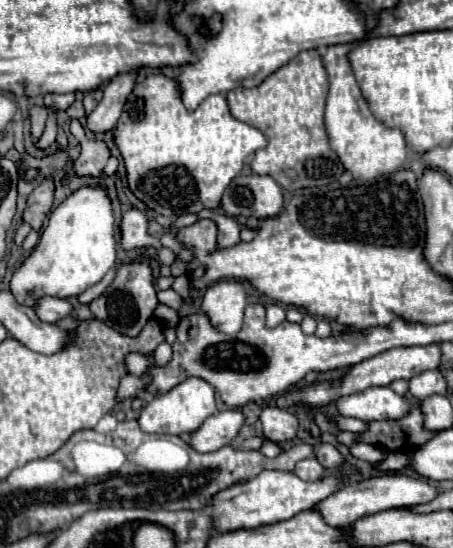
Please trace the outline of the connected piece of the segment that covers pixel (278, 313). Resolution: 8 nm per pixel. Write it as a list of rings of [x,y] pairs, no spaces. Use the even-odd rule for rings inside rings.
[[[270,304],[268,308],[266,308],[266,324],[270,326],[270,328],[276,328],[280,322],[284,322],[284,318],[286,318],[286,310],[282,308],[282,306],[278,306],[278,304]]]

